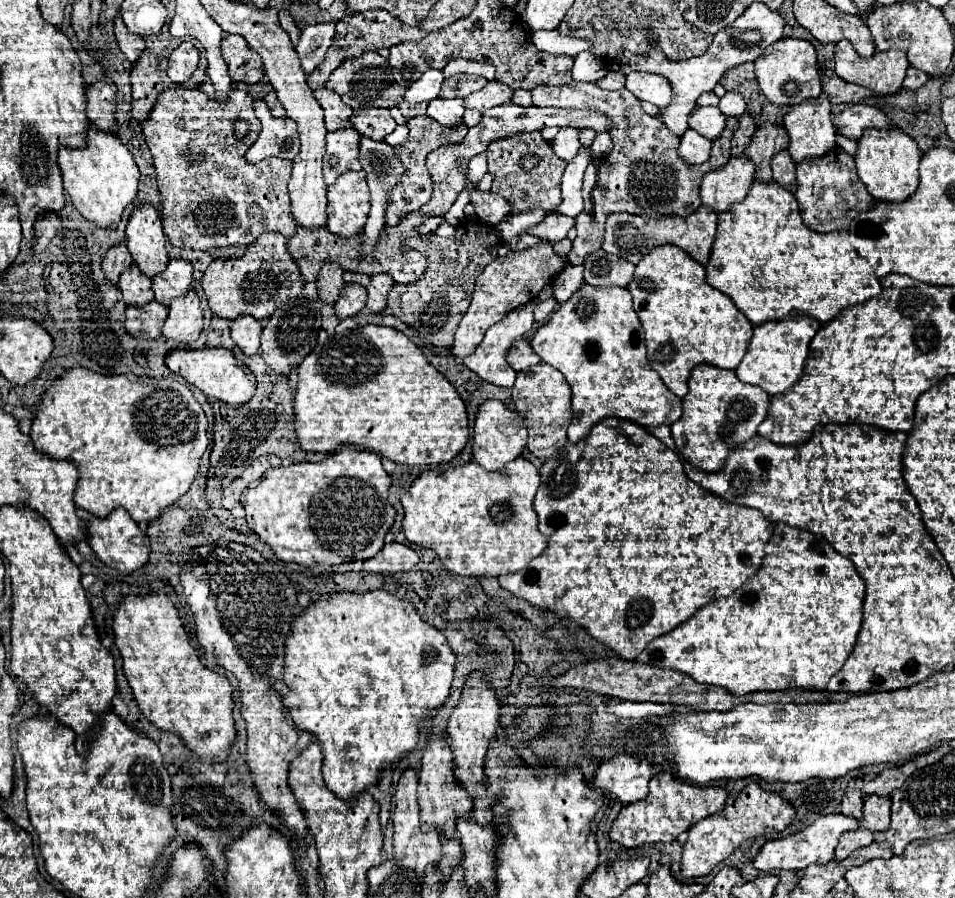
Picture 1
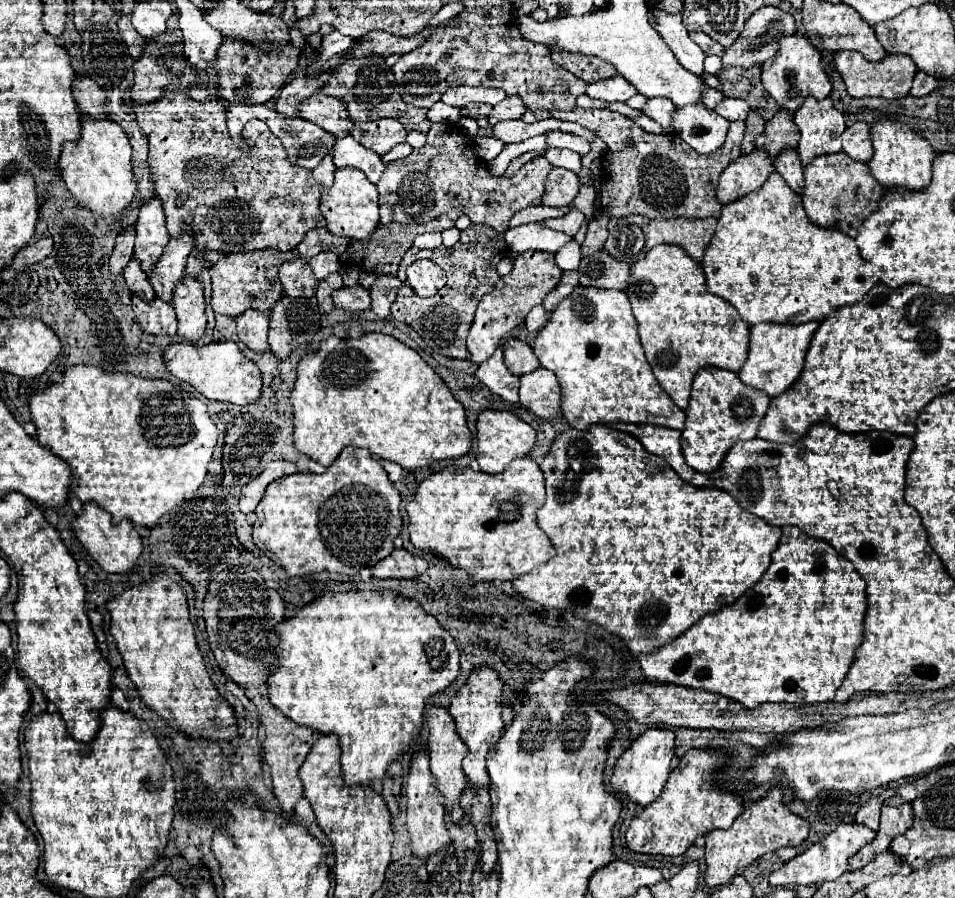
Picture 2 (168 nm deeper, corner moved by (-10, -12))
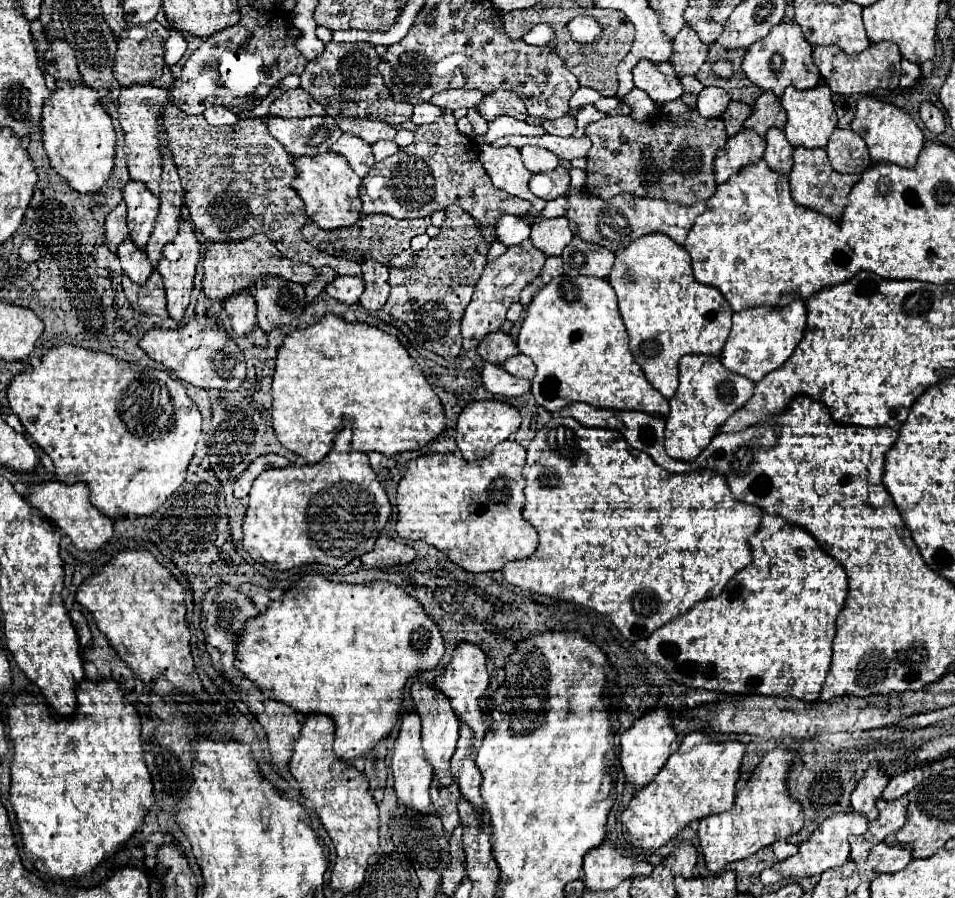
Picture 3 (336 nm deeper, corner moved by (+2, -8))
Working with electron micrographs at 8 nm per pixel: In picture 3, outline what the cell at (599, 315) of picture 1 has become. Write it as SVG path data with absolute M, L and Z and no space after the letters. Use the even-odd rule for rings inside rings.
M560 275L536 291L516 341L536 365L532 395L548 411L582 401L604 409L668 415L668 399L644 377L628 349L628 335L614 289L606 279Z

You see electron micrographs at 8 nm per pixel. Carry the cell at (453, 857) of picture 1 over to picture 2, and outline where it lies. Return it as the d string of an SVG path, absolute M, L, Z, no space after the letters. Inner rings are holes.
M462 821L462 825L450 825L448 829L450 829L452 845L454 845L456 849L466 851L466 849L474 849L474 847L476 847L476 833L474 833L474 827L464 825L464 821Z

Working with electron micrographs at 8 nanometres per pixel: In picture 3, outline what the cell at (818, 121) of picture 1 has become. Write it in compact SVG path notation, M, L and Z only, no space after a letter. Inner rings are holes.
M820 83L808 91L800 91L800 89L790 85L784 91L784 95L780 97L780 103L784 105L784 109L788 113L788 123L786 123L784 131L786 131L788 141L794 147L798 147L798 145L802 145L802 147L826 147L826 141L838 123L834 103L832 103L832 93L830 93L828 85Z

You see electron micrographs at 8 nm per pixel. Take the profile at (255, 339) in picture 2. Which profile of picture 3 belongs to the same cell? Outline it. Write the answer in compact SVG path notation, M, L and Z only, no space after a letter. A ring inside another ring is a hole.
M232 293L228 301L224 301L224 309L232 321L232 329L236 335L246 335L256 327L256 301L252 293Z

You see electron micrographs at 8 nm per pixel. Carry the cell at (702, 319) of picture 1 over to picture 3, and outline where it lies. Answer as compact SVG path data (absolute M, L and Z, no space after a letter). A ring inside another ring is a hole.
M574 231L574 239L566 245L562 261L566 275L608 277L608 283L616 291L618 309L630 337L630 351L646 379L664 397L670 399L676 393L680 357L688 353L720 357L730 333L732 309L722 293L692 277L688 251L682 245L676 245L668 235L644 235L616 253L614 261L610 249L582 241Z

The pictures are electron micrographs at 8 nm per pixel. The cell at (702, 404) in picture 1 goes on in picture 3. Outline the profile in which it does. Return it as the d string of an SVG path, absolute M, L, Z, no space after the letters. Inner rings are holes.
M684 355L680 359L680 385L670 399L670 413L666 417L664 445L666 453L680 461L696 459L710 439L718 433L718 427L752 397L754 383L744 375L724 369L718 357L710 355Z

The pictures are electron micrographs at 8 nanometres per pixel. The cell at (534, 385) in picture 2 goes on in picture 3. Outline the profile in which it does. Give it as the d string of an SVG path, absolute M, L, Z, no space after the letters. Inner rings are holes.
M518 353L516 357L510 357L508 361L504 361L502 367L508 373L512 373L516 377L522 377L522 379L534 379L534 373L536 373L532 359L526 357L526 355L522 355L522 353Z

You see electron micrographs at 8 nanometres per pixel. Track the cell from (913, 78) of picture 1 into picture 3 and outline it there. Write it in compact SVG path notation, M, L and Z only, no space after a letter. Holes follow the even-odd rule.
M902 59L902 79L900 79L900 89L912 87L920 79L920 65Z

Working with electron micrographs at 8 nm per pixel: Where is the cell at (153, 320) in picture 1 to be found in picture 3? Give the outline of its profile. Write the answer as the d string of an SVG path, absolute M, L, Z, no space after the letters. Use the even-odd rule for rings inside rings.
M152 271L152 275L144 285L134 285L134 281L130 281L128 275L122 275L122 287L132 309L146 315L168 317L166 289L164 289L164 283L160 281L160 273Z

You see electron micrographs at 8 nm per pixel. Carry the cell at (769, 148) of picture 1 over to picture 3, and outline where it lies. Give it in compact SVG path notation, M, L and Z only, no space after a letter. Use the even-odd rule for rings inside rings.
M764 91L754 101L752 115L744 123L746 129L754 129L760 137L764 137L770 127L784 129L784 125L786 125L786 109L778 101L778 97L774 93L768 93L768 91Z

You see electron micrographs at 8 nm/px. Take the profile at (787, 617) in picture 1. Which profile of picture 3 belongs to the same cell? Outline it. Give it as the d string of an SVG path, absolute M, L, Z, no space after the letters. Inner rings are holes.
M762 515L760 527L758 531L748 539L750 541L750 551L752 551L752 563L750 567L744 567L742 571L738 571L728 585L724 587L724 591L716 597L716 599L706 599L706 601L698 601L688 613L672 619L670 623L662 625L660 629L656 629L650 637L636 641L634 645L652 661L662 665L670 677L678 683L684 683L690 689L706 689L706 691L722 691L722 693L740 693L740 695L774 695L774 697L796 697L802 701L816 701L820 697L820 689L824 685L826 673L830 669L830 657L832 657L832 639L836 633L836 617L844 607L846 601L846 593L848 593L848 577L844 567L832 559L828 553L824 553L820 549L820 545L816 543L816 539L812 539L812 535L808 531L804 531L802 527L796 527L788 521L784 521L778 515Z

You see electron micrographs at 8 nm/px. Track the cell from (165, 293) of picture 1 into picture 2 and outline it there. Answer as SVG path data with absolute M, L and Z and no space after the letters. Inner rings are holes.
M188 231L180 239L170 239L164 255L156 263L156 269L150 275L150 283L154 287L156 297L164 297L164 301L172 301L174 287L184 279L186 259L194 247L194 241Z

